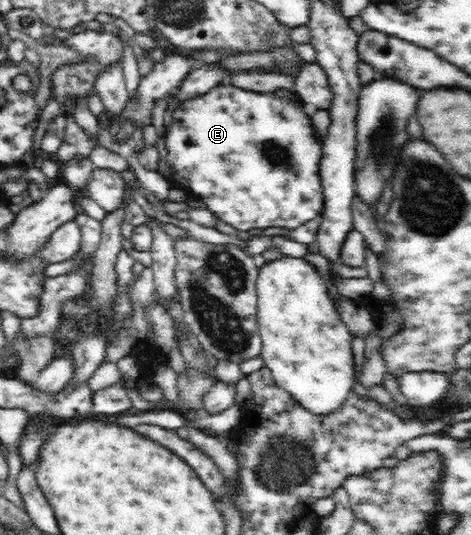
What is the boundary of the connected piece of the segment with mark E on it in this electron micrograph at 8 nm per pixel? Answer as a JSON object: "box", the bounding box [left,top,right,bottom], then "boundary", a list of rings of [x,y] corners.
{"box":[165,83,323,230],"boundary":[[[219,83],[203,95],[198,95],[189,101],[185,100],[169,113],[165,129],[165,148],[168,152],[166,161],[170,175],[178,179],[178,183],[189,193],[189,196],[199,199],[213,214],[240,230],[259,227],[278,227],[292,230],[310,219],[318,218],[321,213],[321,203],[323,203],[318,176],[319,157],[322,153],[321,142],[313,135],[309,116],[301,110],[301,106],[297,106],[293,100],[289,100],[289,97],[291,94],[285,91],[266,94],[265,92],[247,91],[231,83]]]}

